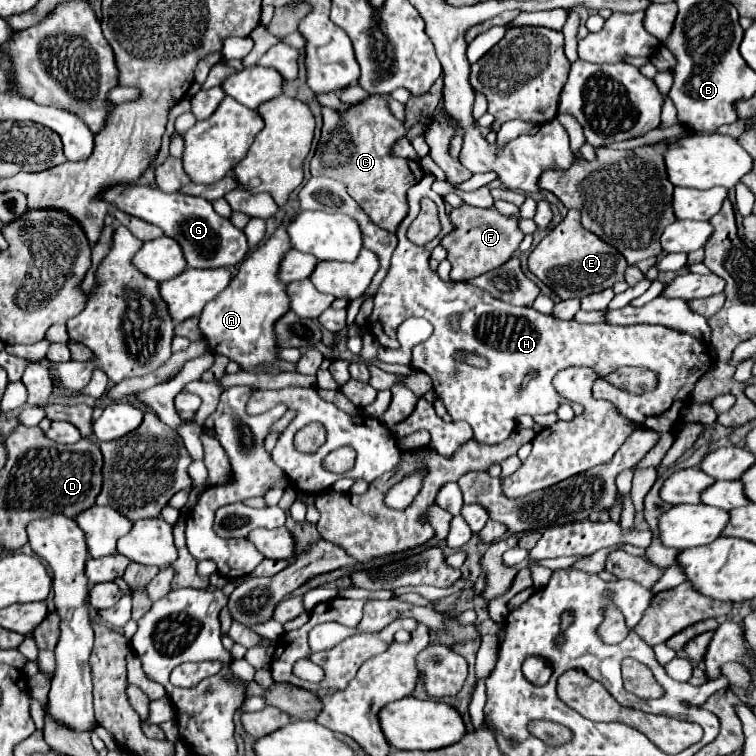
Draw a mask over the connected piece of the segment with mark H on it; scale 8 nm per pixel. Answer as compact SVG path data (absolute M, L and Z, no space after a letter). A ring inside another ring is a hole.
M425 174L413 188L409 188L407 192L407 200L409 200L409 212L405 216L405 220L401 220L399 228L397 228L397 248L393 252L391 258L391 268L385 276L385 280L381 282L377 294L375 294L375 308L373 314L369 316L369 330L371 334L377 338L377 342L385 348L399 348L397 342L397 328L401 322L405 322L411 316L417 318L425 318L433 324L433 334L429 340L421 342L413 348L413 366L419 368L421 372L429 374L433 378L433 390L437 392L437 396L445 402L445 408L449 412L449 416L453 418L453 422L465 420L475 434L475 440L481 444L499 444L505 438L509 438L511 430L515 430L515 420L519 414L549 414L555 412L559 408L559 404L569 402L563 396L559 396L559 392L553 386L553 378L561 368L569 368L569 366L591 366L595 368L601 376L609 376L611 372L615 372L621 366L645 366L649 370L653 370L657 374L657 388L651 392L643 392L643 394L631 394L627 390L621 390L619 386L607 382L605 378L599 378L593 386L593 398L603 398L613 402L621 414L625 414L629 420L633 420L637 426L641 428L653 428L661 434L659 444L635 466L635 468L649 468L649 466L659 466L663 456L667 454L667 450L671 448L671 444L675 442L673 436L673 428L677 426L677 422L681 420L681 410L689 404L689 394L695 386L695 382L711 368L711 356L707 352L707 346L697 342L693 336L669 330L665 326L651 326L651 324L637 324L637 326L611 326L611 324L579 324L575 320L561 320L555 318L551 314L541 314L535 308L521 308L521 306L513 306L507 302L501 302L497 298L493 298L489 292L475 288L467 282L443 282L435 272L429 270L429 254L431 250L439 244L439 240L453 230L453 224L449 222L445 208L443 208L443 200L439 194L435 194L431 190L431 184L435 182L435 176ZM421 198L431 198L437 204L439 210L439 222L441 222L441 232L435 236L435 240L427 242L425 246L417 246L413 242L407 240L405 232L409 228L409 224L417 218L419 214L419 200ZM451 316L459 316L459 326L453 328L451 326ZM457 350L467 350L467 352L475 352L481 354L489 360L489 368L481 370L481 368L473 368L467 364L459 364L455 360L455 352ZM535 372L537 376L525 386L525 390L519 390L519 384L523 382L523 378L527 374Z

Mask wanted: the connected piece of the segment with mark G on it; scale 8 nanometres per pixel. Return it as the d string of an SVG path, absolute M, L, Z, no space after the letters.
M113 184L105 188L105 202L113 208L145 220L153 226L159 226L165 236L181 244L183 256L191 268L229 268L239 264L249 248L243 230L235 228L227 218L221 218L213 212L209 200L187 194L165 194L159 188L135 186L135 184Z

